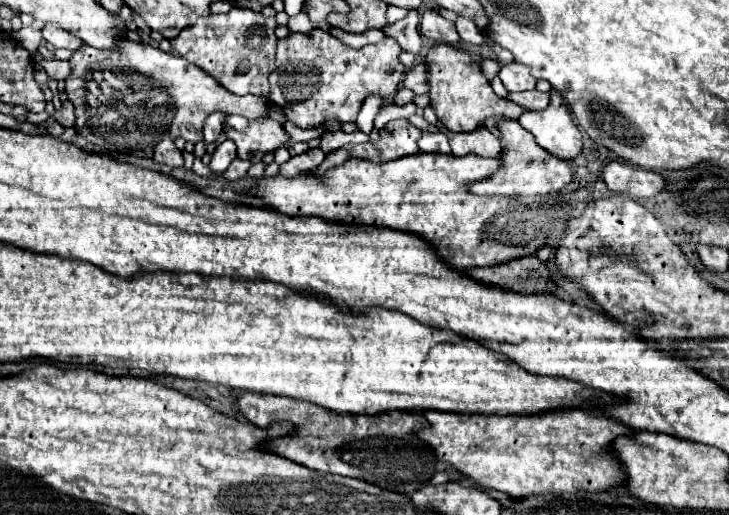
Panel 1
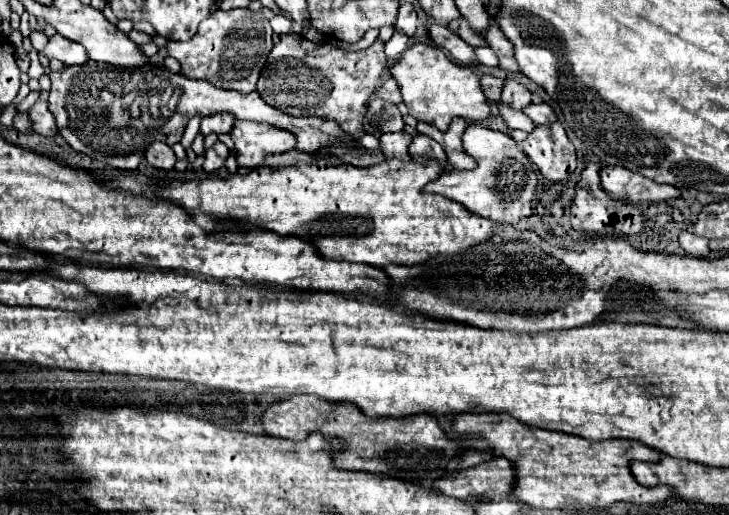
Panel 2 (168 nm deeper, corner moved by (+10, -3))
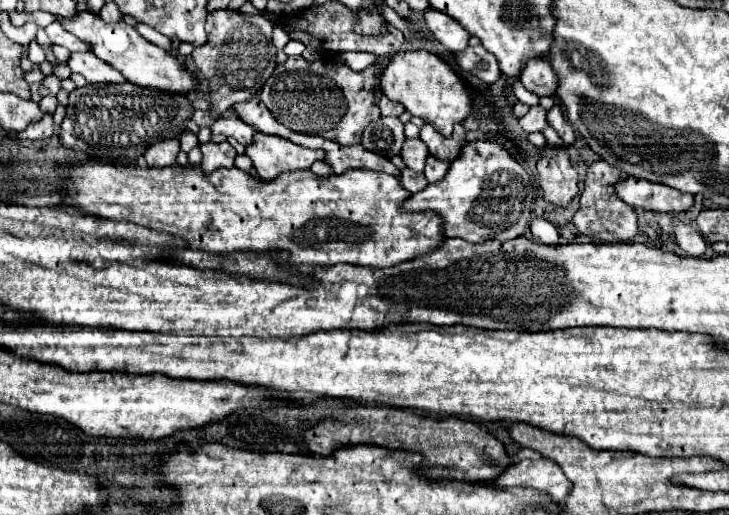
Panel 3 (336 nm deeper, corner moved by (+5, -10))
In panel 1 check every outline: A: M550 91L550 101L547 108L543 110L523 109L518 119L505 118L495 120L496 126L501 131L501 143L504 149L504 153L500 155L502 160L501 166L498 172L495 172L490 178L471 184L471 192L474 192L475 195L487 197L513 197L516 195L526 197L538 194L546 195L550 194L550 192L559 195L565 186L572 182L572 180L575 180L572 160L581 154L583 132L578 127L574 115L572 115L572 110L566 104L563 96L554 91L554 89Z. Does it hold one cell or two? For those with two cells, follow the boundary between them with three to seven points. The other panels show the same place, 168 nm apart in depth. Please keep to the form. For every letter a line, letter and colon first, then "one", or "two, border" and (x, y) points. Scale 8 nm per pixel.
A: two, border (518, 119), (542, 147), (554, 155), (571, 161)

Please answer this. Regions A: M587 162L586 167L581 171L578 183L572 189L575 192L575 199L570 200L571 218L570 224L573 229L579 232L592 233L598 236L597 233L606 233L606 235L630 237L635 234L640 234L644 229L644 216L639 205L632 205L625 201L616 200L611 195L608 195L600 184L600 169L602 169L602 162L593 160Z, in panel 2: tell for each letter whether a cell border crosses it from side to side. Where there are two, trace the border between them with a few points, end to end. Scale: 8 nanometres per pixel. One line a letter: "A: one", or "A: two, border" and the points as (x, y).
A: one

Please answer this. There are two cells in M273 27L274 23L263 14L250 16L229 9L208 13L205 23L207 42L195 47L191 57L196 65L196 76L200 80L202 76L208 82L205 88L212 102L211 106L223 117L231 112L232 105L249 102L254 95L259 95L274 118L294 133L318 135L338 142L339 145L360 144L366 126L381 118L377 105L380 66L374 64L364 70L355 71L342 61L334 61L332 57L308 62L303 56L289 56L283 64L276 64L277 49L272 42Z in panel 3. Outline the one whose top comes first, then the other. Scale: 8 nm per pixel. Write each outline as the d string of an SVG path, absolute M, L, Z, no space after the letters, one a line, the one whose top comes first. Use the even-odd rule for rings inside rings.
M221 9L208 13L205 31L207 42L195 47L191 57L196 65L196 76L208 82L205 85L211 106L223 117L232 105L249 102L259 95L262 86L276 69L276 46L272 42L274 23L263 14L246 15L234 10Z
M289 56L283 64L277 64L274 73L262 86L259 97L274 118L294 133L318 135L338 142L339 145L360 144L366 126L381 118L377 105L380 66L374 64L364 70L355 71L342 61L334 61L332 57L328 60L325 58L308 62L303 56Z

